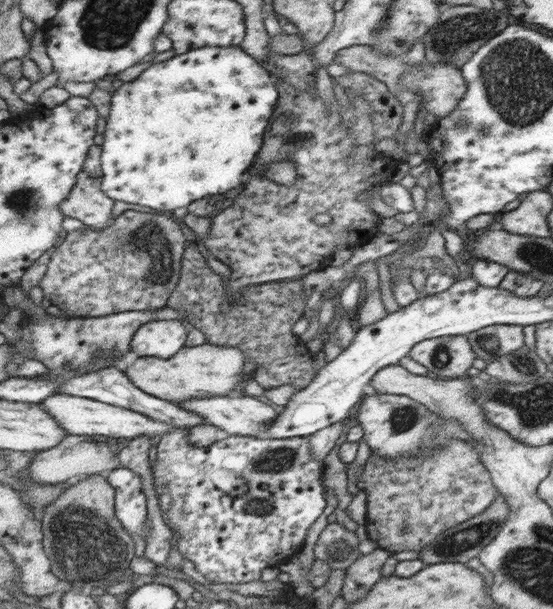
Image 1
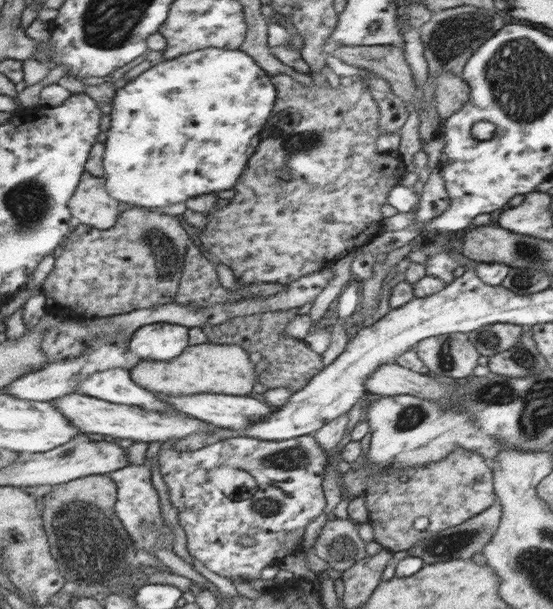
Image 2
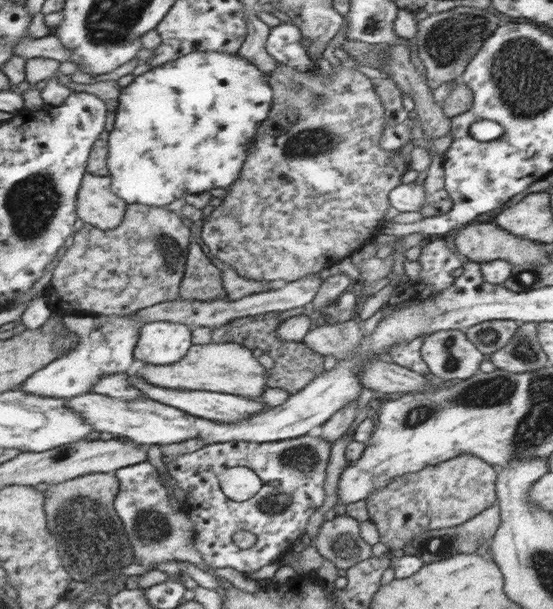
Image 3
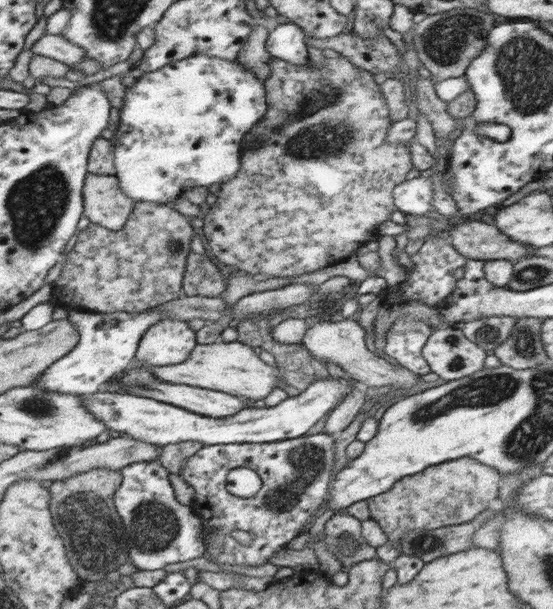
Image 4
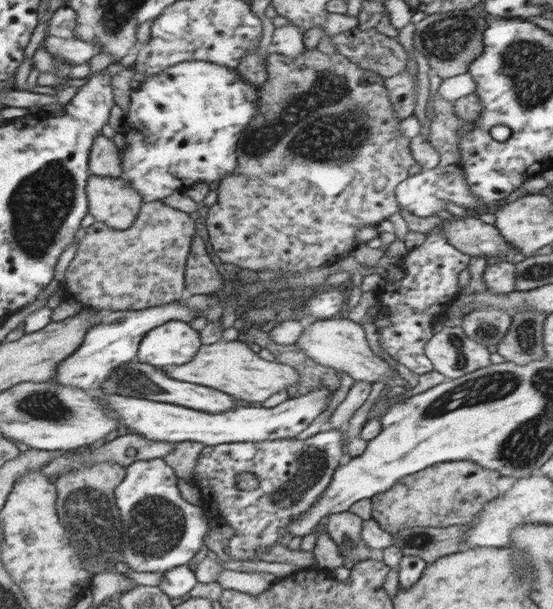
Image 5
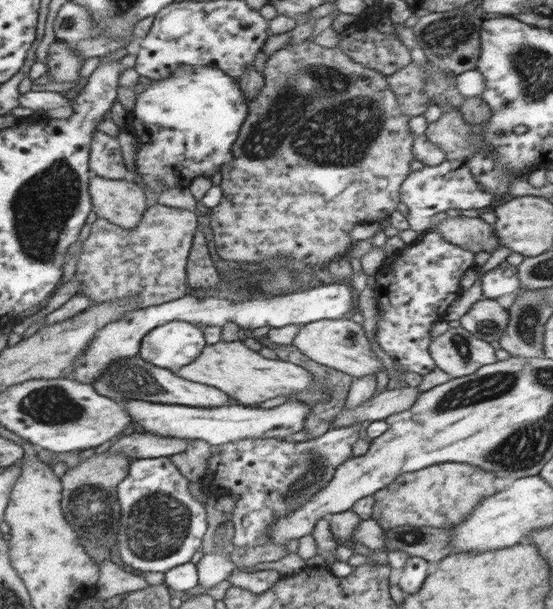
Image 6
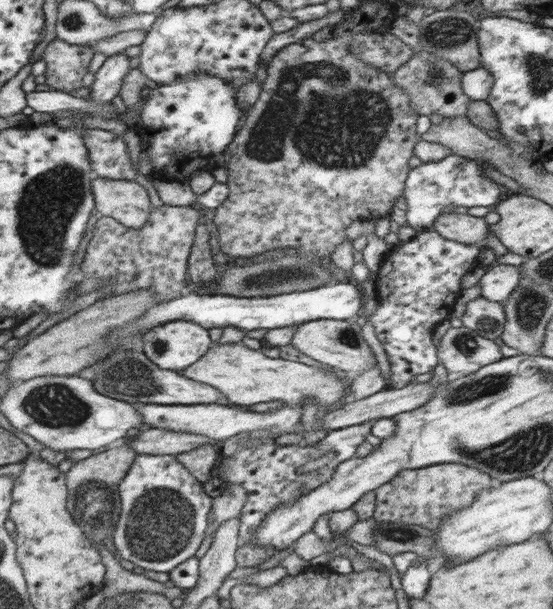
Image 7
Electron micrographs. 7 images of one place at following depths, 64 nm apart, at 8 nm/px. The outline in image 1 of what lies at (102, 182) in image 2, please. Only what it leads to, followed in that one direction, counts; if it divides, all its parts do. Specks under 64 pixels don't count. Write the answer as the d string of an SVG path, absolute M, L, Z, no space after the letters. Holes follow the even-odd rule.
M83 170L70 196L62 203L65 216L76 218L95 229L106 229L113 224L115 200L103 191L102 182L103 177L92 177Z

